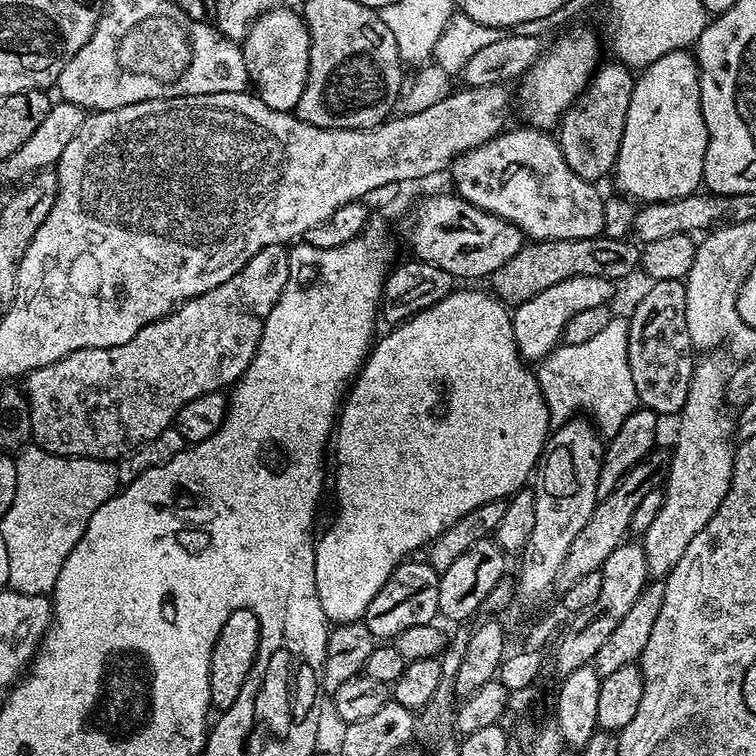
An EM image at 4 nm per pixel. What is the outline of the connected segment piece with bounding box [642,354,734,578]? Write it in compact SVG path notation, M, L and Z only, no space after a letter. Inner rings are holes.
M708 354L704 361L697 363L692 369L692 381L684 409L678 413L680 429L676 432L676 449L671 449L670 463L666 483L663 485L664 505L658 510L654 522L650 522L650 530L642 533L642 543L646 554L648 575L652 578L667 578L678 566L678 558L686 554L686 546L698 538L698 534L714 518L718 506L722 506L722 498L730 490L732 481L732 467L734 466L734 420L728 417L723 409L726 408L725 392L730 373L729 366L723 364L716 354Z

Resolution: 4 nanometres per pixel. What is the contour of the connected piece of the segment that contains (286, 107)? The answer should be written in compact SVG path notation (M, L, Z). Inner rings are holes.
M275 8L252 24L241 43L243 61L255 95L266 106L289 112L302 96L309 68L309 32L303 17L293 9Z

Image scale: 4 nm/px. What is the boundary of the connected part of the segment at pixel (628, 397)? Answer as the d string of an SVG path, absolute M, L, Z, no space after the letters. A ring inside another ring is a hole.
M620 314L613 315L609 325L597 336L587 342L576 344L557 345L550 355L539 361L537 380L543 392L544 401L549 412L549 421L556 426L567 423L573 419L581 408L590 410L594 416L593 421L605 437L612 437L626 418L639 407L637 391L634 387L634 378L631 377L629 364L629 319Z

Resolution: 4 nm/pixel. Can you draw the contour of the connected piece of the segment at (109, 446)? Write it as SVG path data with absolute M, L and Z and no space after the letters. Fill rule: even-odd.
M282 244L266 246L262 250L258 250L258 254L254 254L254 258L250 258L250 262L246 262L246 266L242 266L242 270L238 274L234 274L234 278L226 278L226 282L222 282L222 286L214 286L214 290L206 290L206 294L198 294L194 298L190 298L186 303L175 308L170 315L155 320L150 326L138 330L138 334L134 334L134 338L130 338L130 342L126 342L122 346L78 350L50 366L29 372L26 377L26 395L30 406L33 441L39 447L45 448L47 452L53 452L59 456L85 456L95 460L116 462L127 456L128 453L135 452L147 440L158 438L162 434L162 430L173 427L176 415L180 413L182 406L186 406L186 402L211 392L231 389L236 381L244 375L258 350L258 342L262 338L266 318L270 318L270 310L274 310L278 298L284 292L289 274L288 248Z

